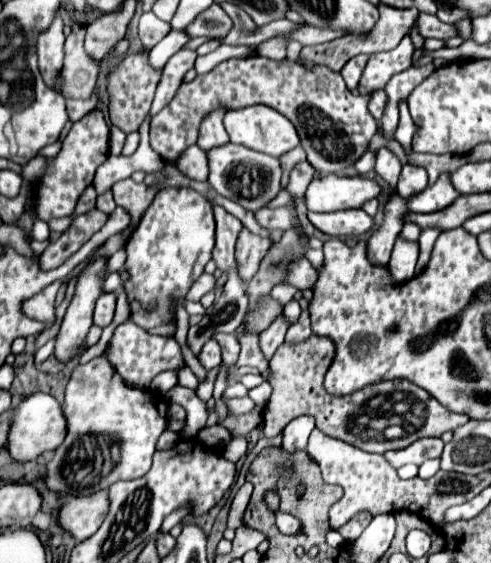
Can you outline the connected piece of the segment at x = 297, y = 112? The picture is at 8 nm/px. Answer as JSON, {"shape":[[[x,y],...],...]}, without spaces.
{"shape":[[[263,56],[231,58],[215,66],[209,74],[181,84],[175,98],[151,118],[151,148],[165,160],[177,160],[189,146],[197,144],[199,126],[217,108],[237,110],[251,104],[265,104],[287,116],[299,132],[309,164],[319,174],[339,174],[367,150],[377,130],[377,120],[369,114],[371,94],[351,94],[341,82],[341,74],[325,64],[307,68],[301,62],[271,60]]]}

